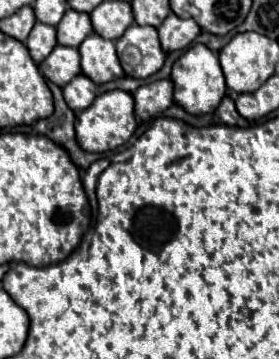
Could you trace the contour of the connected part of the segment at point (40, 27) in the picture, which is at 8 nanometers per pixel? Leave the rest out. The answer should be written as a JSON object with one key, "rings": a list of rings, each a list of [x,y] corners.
{"rings":[[[37,22],[29,34],[27,40],[27,48],[31,52],[31,58],[35,60],[35,64],[41,64],[51,50],[57,46],[57,36],[55,36],[55,26]]]}

